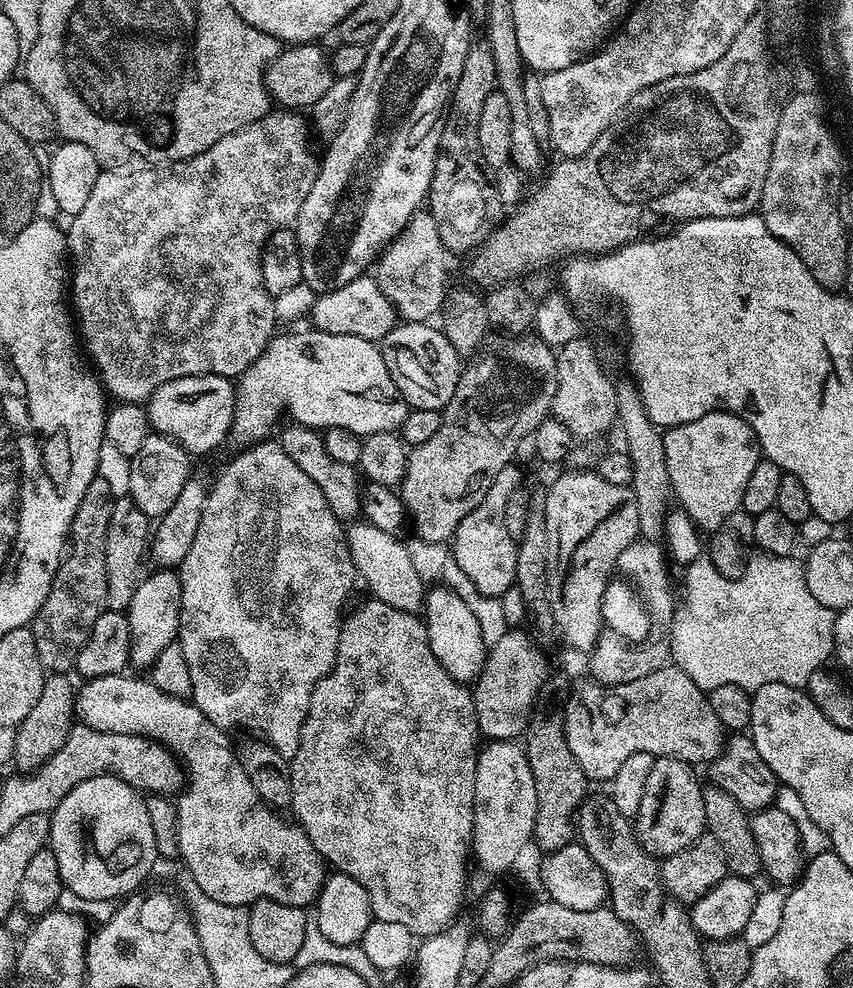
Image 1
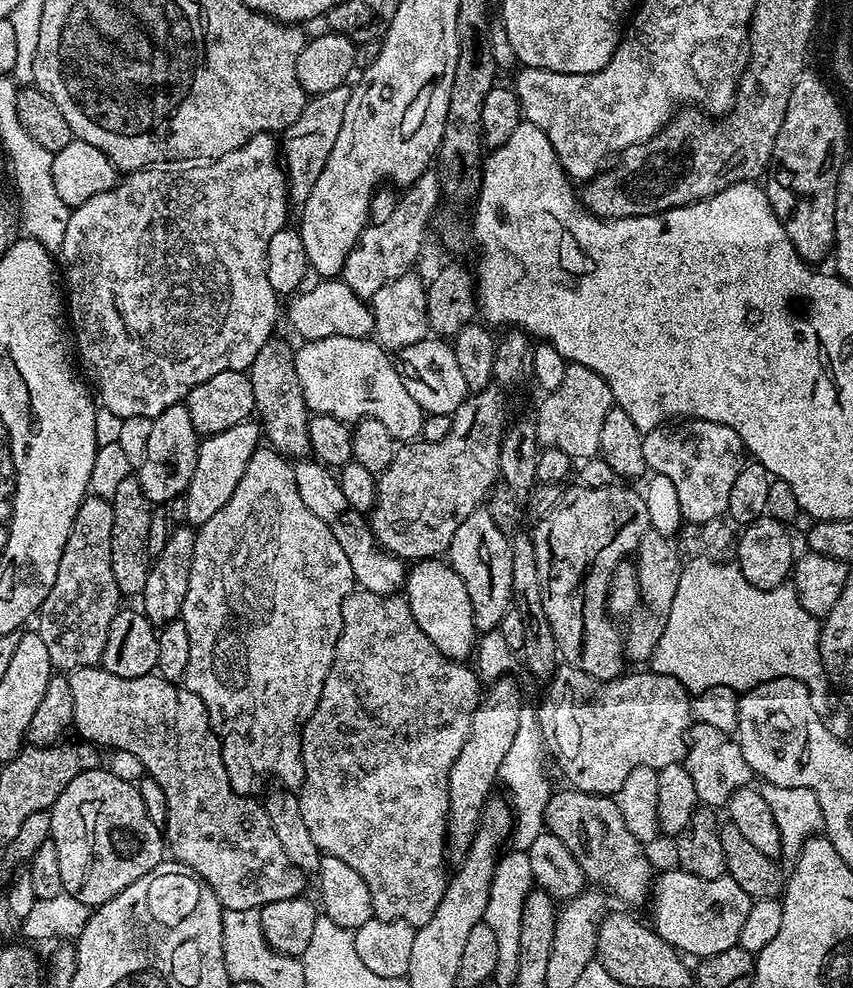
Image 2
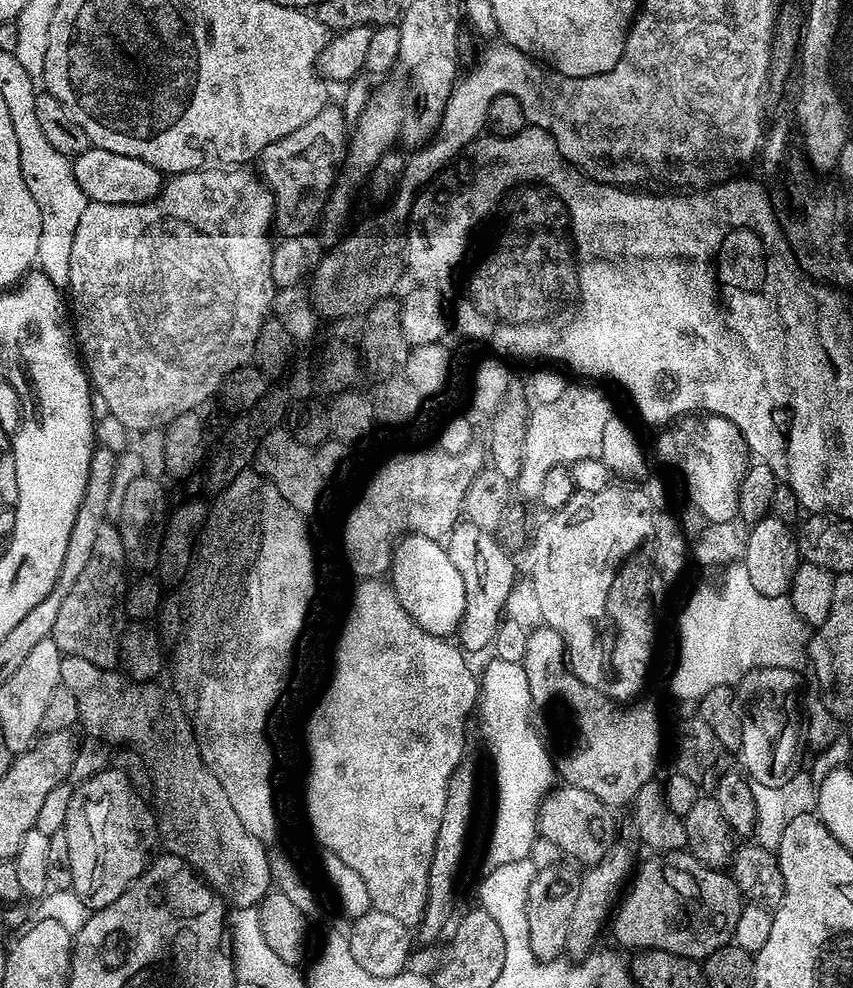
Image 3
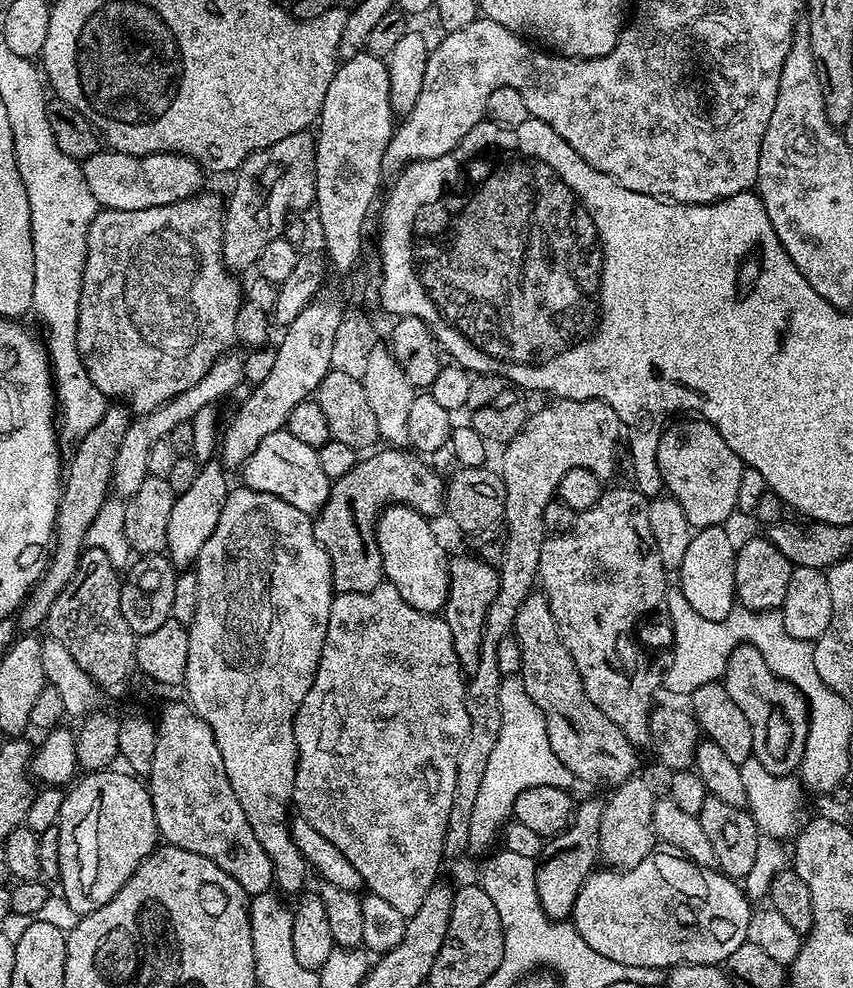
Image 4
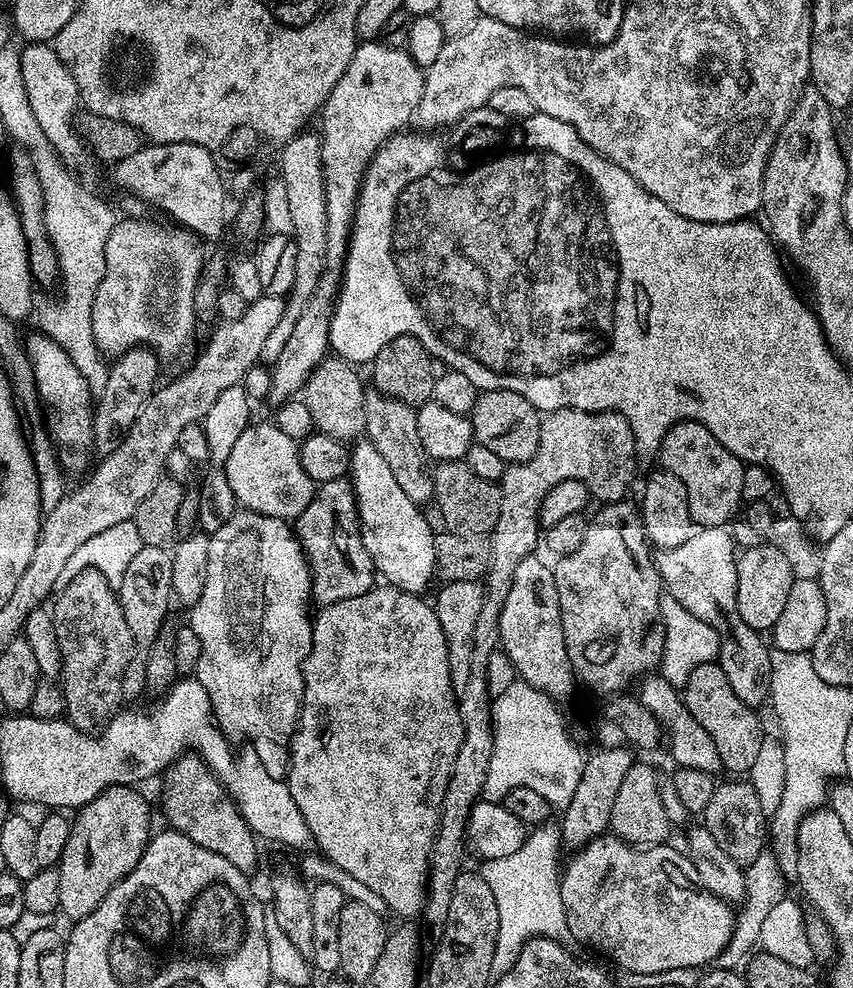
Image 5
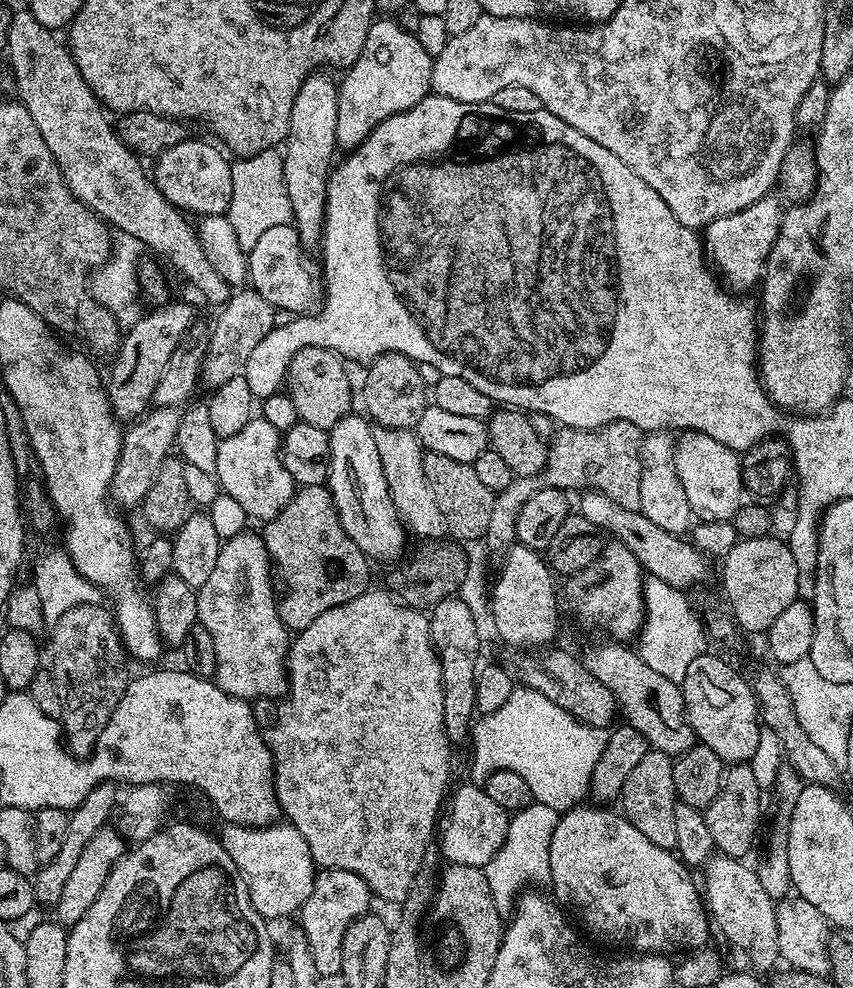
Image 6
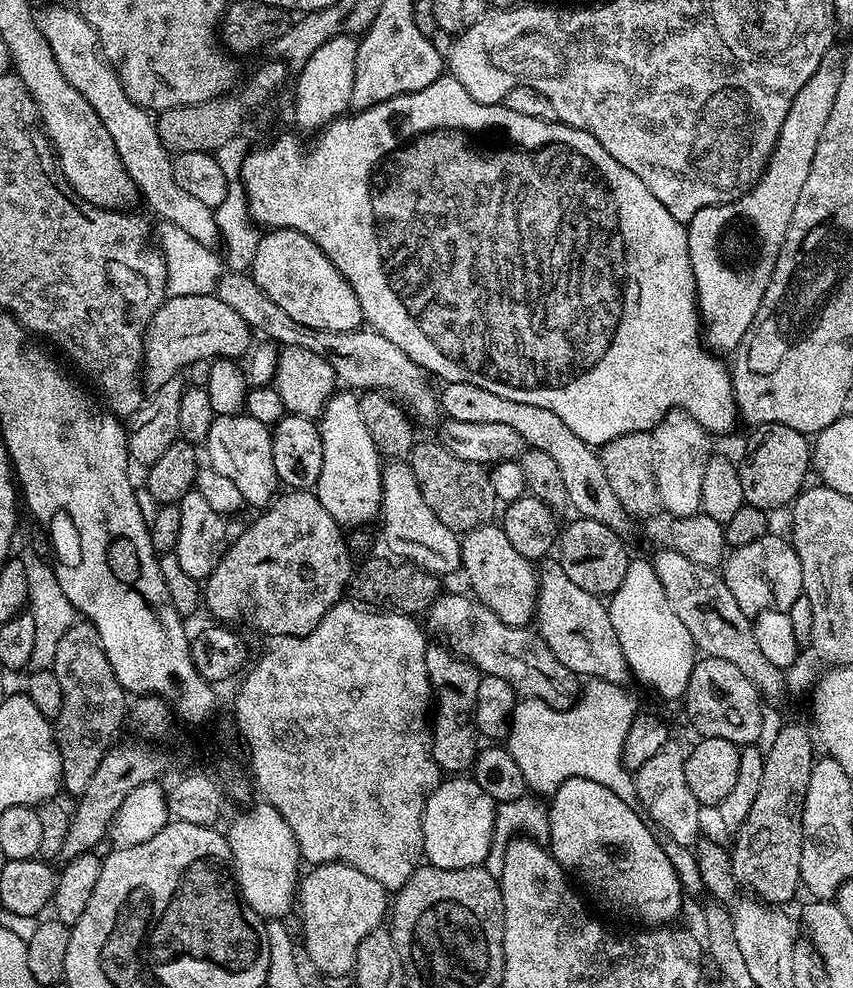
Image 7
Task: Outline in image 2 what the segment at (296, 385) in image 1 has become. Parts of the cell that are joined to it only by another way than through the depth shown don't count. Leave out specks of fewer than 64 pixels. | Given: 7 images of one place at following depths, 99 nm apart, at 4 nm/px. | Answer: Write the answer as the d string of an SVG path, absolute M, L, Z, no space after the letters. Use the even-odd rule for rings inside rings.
M331 336L305 340L295 349L298 382L309 413L330 414L355 422L364 418L380 420L397 442L412 442L420 436L426 413L402 386L399 367L387 351L372 338Z

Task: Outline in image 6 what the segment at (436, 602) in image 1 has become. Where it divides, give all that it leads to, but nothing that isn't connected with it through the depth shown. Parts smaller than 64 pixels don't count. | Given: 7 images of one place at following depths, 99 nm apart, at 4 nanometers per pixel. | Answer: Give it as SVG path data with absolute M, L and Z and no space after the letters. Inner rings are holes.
M356 415L343 416L328 433L330 474L326 487L332 491L342 530L350 534L358 550L362 550L369 561L396 562L405 555L406 529L400 523L400 515L394 510L394 502L386 486L386 474L382 474L382 458L378 458L378 445L374 442L372 433L373 425L363 415Z

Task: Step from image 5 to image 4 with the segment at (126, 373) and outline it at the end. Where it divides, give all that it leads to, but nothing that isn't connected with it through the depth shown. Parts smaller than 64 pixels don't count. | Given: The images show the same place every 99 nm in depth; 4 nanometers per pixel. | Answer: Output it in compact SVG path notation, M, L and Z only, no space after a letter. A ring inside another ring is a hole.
M109 403L106 414L102 414L98 426L94 426L94 430L90 430L90 434L86 434L86 438L78 442L76 453L67 461L66 471L62 476L60 505L56 511L54 549L43 576L19 609L18 624L21 629L36 630L39 624L41 627L47 621L50 606L54 606L54 598L58 598L58 594L62 594L70 578L74 578L74 570L78 570L80 558L84 555L87 531L113 491L114 458L118 458L118 446L122 446L122 438L132 421L129 409L123 403Z

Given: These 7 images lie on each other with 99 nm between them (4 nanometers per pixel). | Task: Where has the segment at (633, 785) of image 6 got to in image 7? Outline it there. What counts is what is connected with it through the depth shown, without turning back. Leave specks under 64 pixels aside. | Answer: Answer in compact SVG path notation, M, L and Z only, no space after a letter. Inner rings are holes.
M669 742L666 746L662 746L662 750L658 750L658 754L654 754L654 758L646 761L646 766L635 769L634 779L636 781L636 804L639 811L659 831L670 834L670 837L674 838L679 845L692 848L701 839L700 812L702 813L702 806L694 798L694 794L690 794L690 786L686 786L685 755L683 747L680 749L676 742Z

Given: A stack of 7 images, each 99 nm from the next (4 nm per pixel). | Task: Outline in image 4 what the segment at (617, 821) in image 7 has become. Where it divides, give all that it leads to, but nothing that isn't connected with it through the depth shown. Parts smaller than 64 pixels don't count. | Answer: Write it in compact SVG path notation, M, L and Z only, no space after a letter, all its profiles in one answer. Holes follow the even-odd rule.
M672 845L653 848L652 853L633 868L600 871L592 871L582 890L578 890L570 924L582 934L586 946L598 950L598 954L611 958L613 962L622 962L622 966L650 966L665 970L677 964L720 966L749 939L754 910L750 908L743 887L715 867L696 864Z

